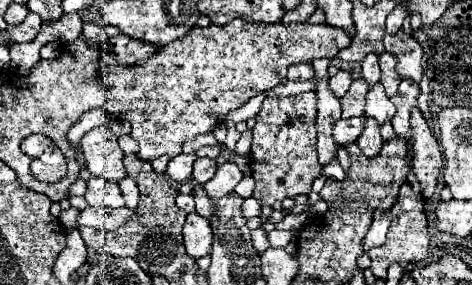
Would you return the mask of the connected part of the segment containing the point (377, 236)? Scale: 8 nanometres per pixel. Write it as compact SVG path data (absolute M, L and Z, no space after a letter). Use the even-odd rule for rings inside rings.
M382 213L380 217L374 217L374 221L372 221L372 225L363 239L364 251L367 252L372 247L380 247L382 243L385 243L388 225L390 225L390 219L386 213Z

